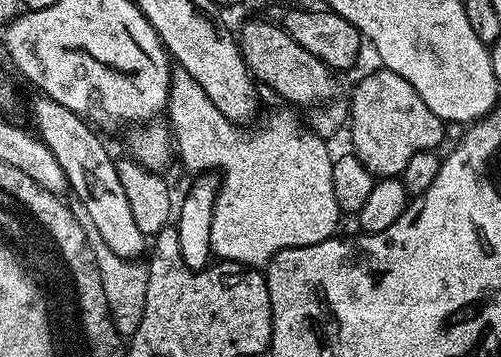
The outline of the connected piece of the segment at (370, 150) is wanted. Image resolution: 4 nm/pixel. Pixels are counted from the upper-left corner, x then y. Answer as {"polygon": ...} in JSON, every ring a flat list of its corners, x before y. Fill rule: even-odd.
{"polygon":[[380,68,355,82,353,89,356,90,350,102,350,149,377,178,397,176,418,151,436,151,441,148,439,145,444,137,445,122,434,115,426,103,422,103,414,87,410,87,402,75,394,75,394,71]]}

